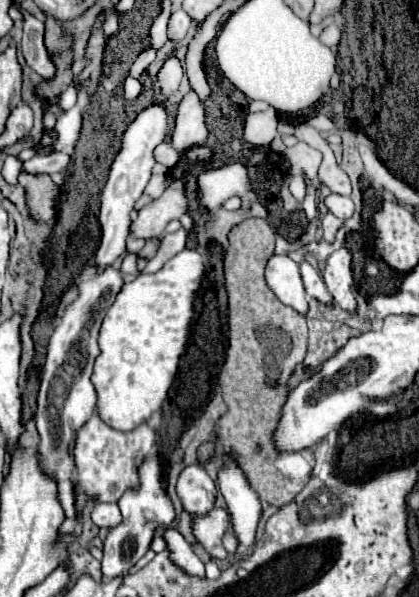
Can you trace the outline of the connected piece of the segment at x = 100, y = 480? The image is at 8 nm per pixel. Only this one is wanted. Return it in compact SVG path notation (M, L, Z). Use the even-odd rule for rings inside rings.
M95 411L91 419L77 431L73 459L75 459L75 481L85 489L85 493L93 501L119 501L119 497L129 489L137 487L137 469L141 461L153 451L155 447L155 429L145 421L131 429L129 433L115 431L113 427L101 421L99 413Z

